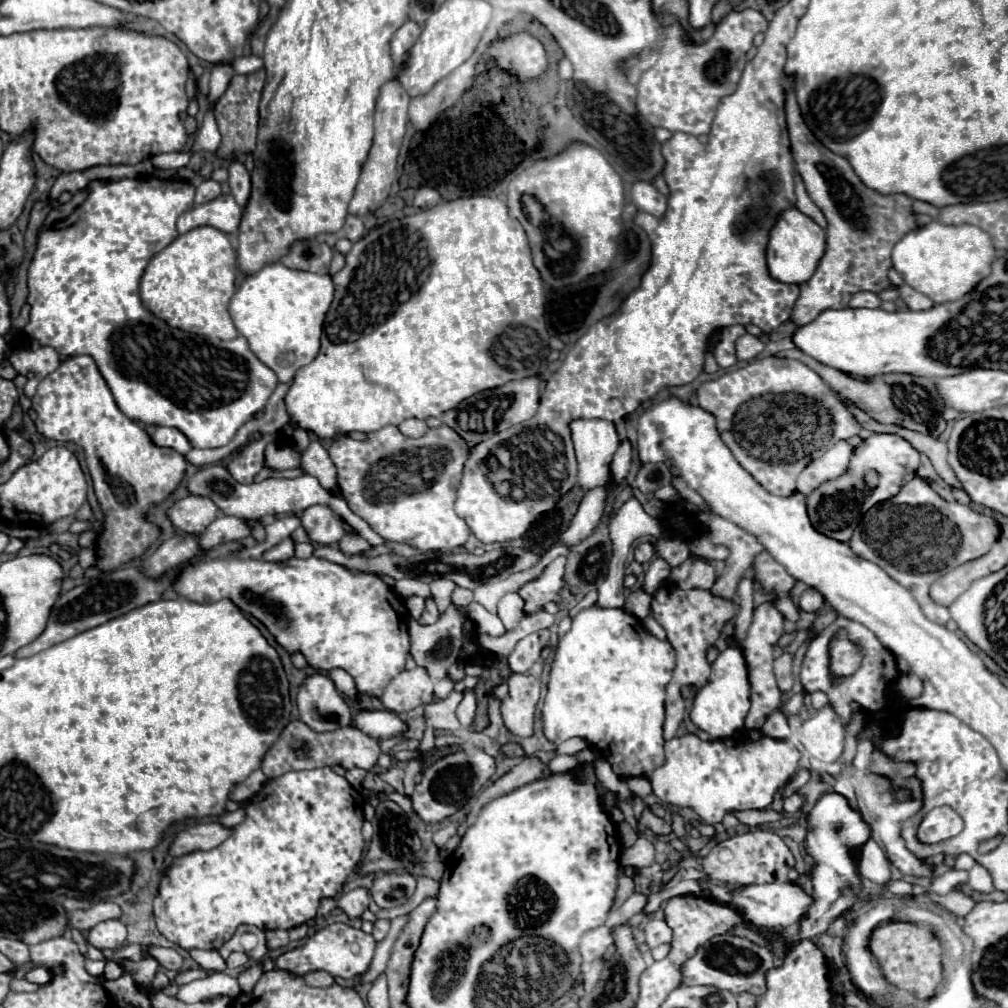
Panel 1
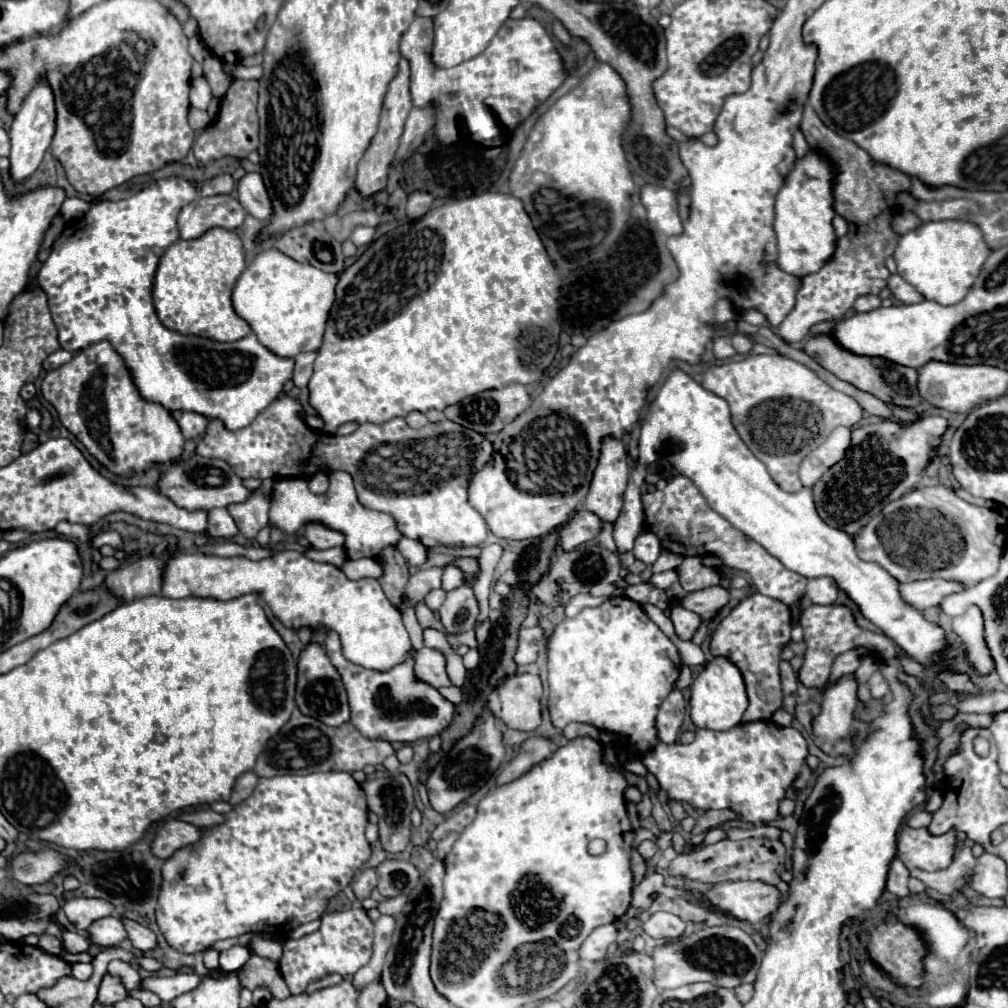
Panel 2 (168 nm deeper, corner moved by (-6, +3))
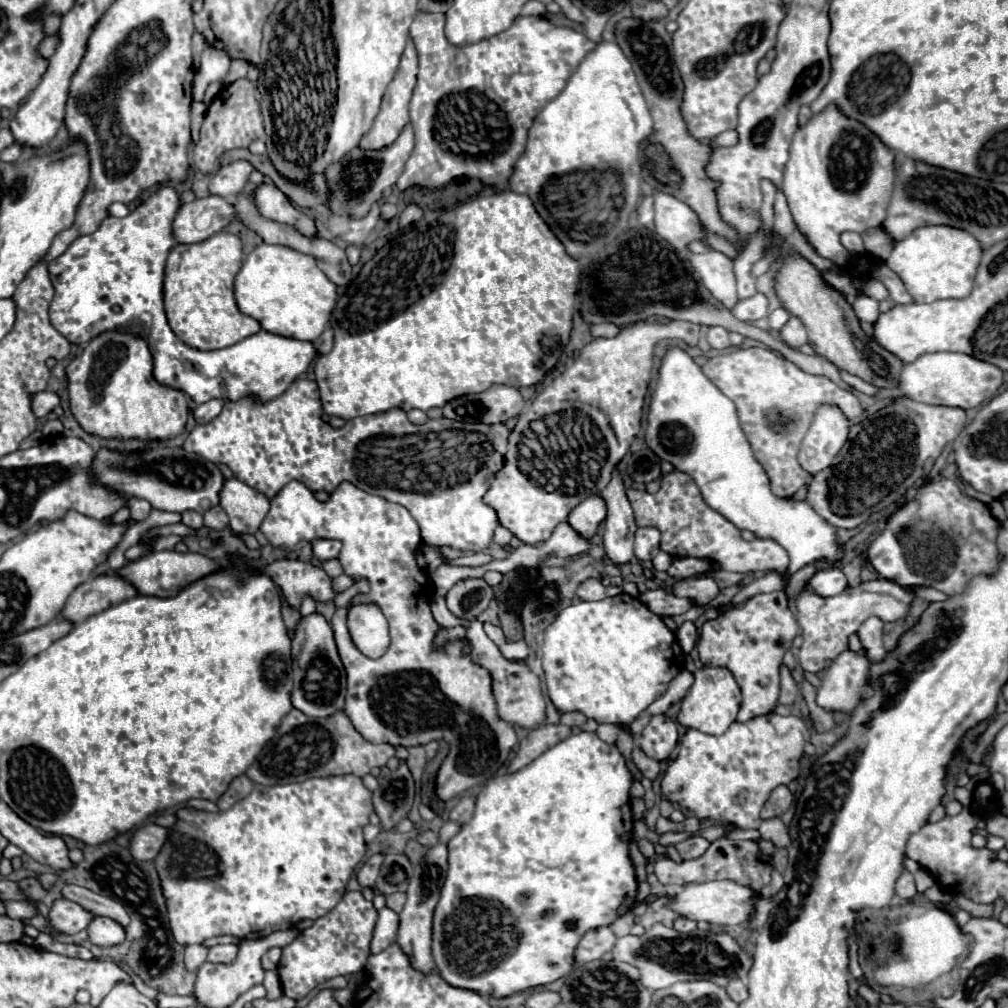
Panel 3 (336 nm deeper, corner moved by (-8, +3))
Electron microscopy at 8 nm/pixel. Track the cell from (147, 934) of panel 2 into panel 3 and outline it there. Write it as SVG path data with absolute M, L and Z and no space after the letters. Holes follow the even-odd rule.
M65 885L61 889L61 895L81 907L85 907L85 911L93 913L93 915L103 915L103 917L111 917L115 919L117 923L121 923L123 927L129 923L129 915L127 911L121 907L119 901L113 901L105 895L99 895L99 893L93 893L85 887L79 887L79 885Z

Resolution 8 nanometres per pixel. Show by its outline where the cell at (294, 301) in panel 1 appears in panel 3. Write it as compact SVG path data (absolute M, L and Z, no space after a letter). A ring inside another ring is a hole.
M261 243L249 255L243 253L243 267L235 277L235 299L241 313L257 319L265 331L301 341L315 341L332 319L331 314L337 301L337 287L325 277L311 255L293 251L291 247Z

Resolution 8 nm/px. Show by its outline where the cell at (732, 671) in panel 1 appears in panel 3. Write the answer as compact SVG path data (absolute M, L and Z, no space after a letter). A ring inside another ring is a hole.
M703 667L695 671L695 683L687 691L685 699L681 701L681 709L677 721L683 727L703 731L707 735L723 735L725 729L735 721L741 703L741 689L733 675L721 667Z

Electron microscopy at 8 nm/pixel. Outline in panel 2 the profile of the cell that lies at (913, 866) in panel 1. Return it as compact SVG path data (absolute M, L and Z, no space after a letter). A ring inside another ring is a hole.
M903 827L897 841L897 857L911 869L939 871L947 869L955 851L955 831L933 837L927 829Z

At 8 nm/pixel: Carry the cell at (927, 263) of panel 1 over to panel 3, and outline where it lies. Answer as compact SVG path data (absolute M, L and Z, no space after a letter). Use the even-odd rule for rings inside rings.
M931 225L919 227L909 237L895 243L887 265L901 277L915 303L933 303L937 299L963 299L969 295L981 253L983 249L979 241L967 231L947 225Z

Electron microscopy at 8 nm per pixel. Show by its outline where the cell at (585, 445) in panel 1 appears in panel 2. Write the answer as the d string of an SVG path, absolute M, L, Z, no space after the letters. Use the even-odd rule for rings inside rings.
M605 435L601 443L599 463L595 467L591 487L585 499L585 509L599 519L613 523L623 505L623 491L627 487L629 465L621 439Z

